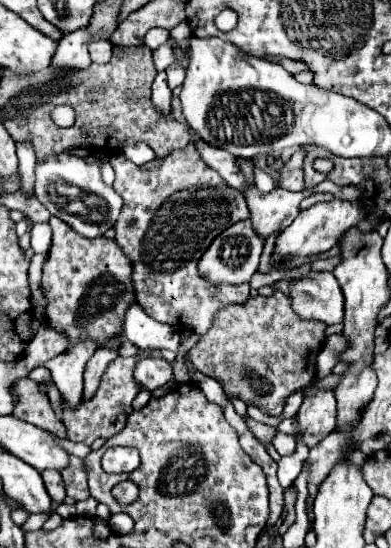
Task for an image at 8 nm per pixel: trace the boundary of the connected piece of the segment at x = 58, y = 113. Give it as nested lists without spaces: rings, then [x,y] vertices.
[[[57,106],[53,112],[51,112],[51,118],[57,126],[61,128],[69,128],[75,124],[75,110],[69,108],[69,106]]]

